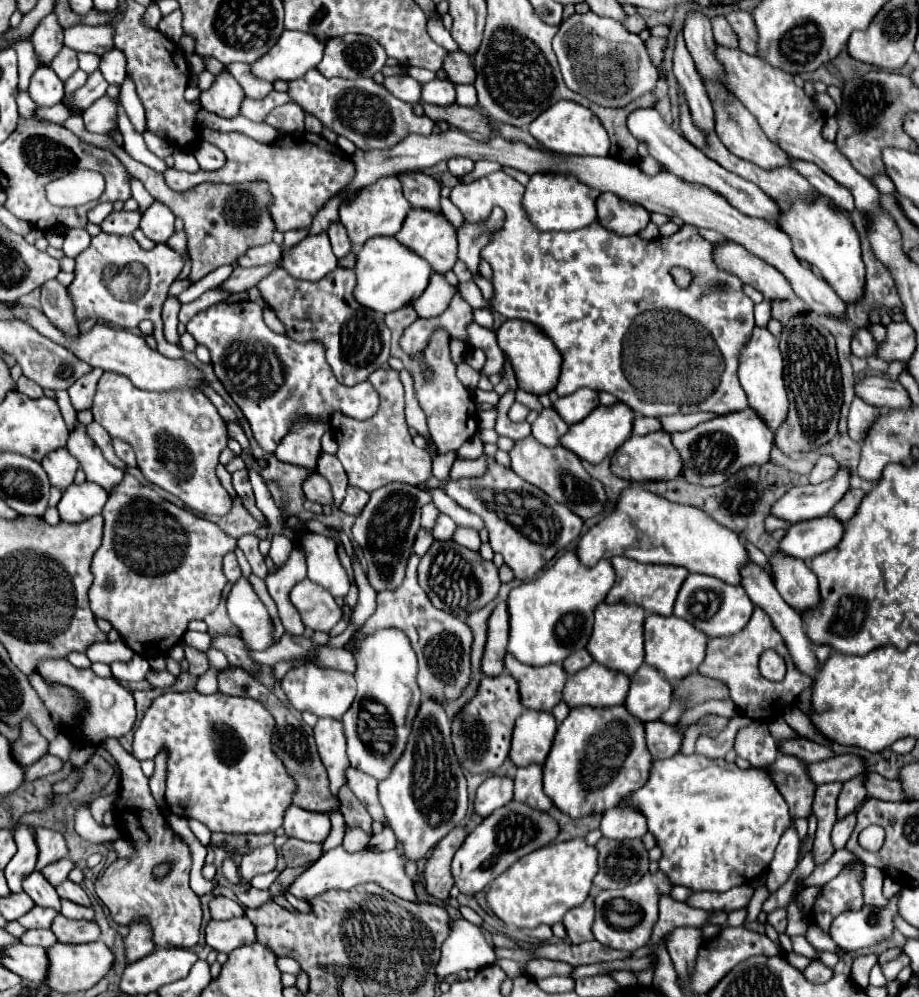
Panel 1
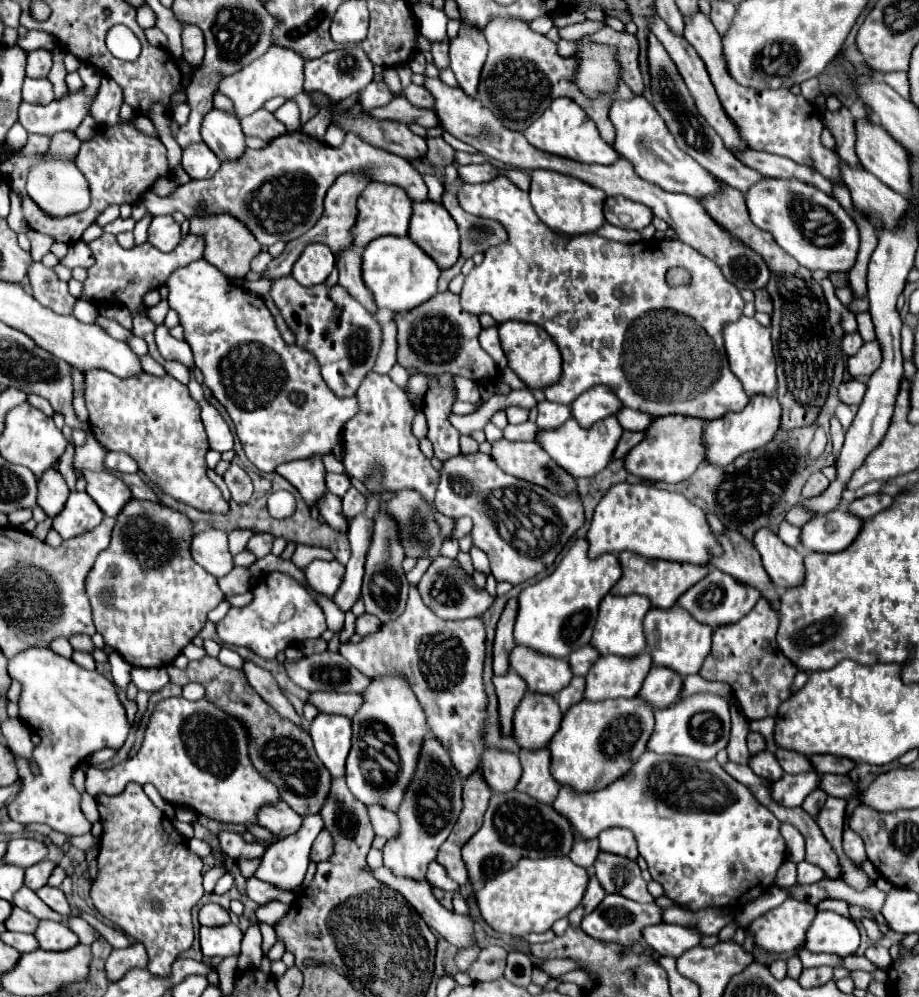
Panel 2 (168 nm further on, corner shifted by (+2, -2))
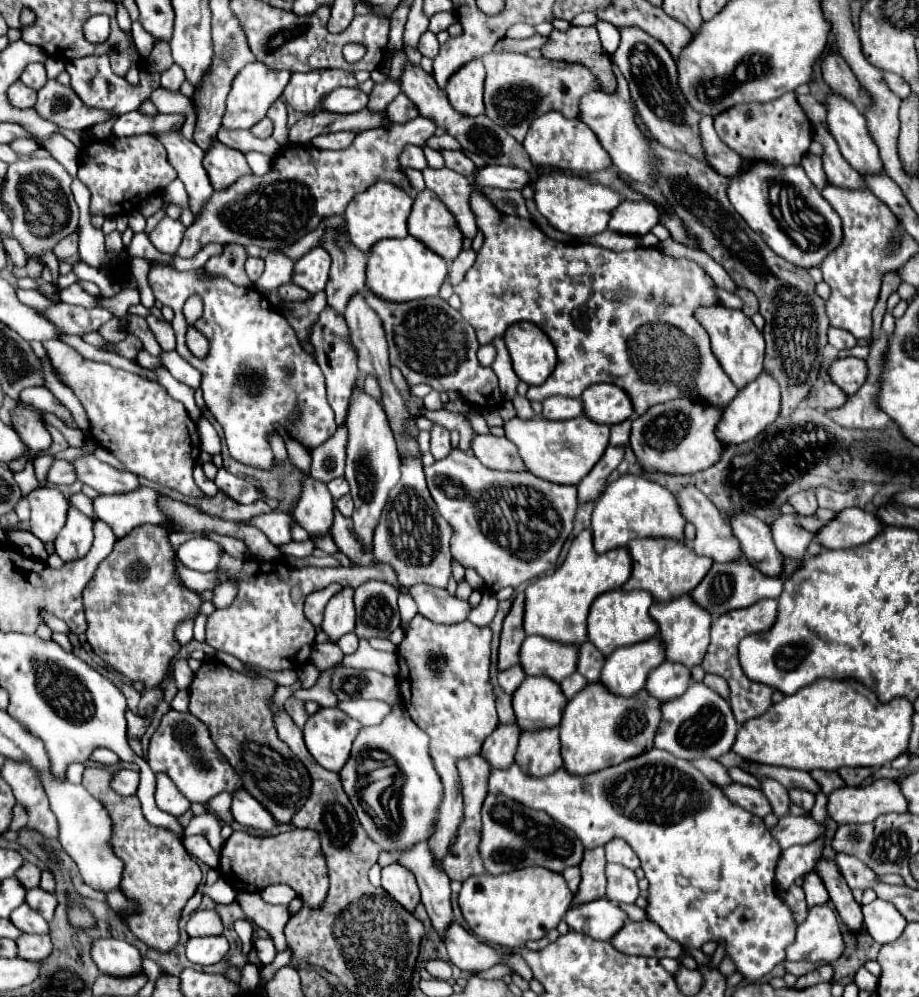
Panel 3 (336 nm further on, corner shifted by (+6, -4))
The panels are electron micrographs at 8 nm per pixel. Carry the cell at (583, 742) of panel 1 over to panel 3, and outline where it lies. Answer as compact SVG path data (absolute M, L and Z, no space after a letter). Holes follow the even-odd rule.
M588 683L584 691L580 691L574 699L568 701L562 713L562 723L560 723L560 741L562 741L562 759L564 759L564 769L570 775L590 775L592 771L600 771L604 767L620 765L624 759L632 759L648 749L654 747L654 735L660 723L660 701L652 695L648 695L646 689L638 691L634 697L618 697L610 695L602 683Z

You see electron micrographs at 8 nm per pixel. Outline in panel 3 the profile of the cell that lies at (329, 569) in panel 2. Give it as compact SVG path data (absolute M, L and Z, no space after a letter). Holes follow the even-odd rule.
M330 583L328 587L324 587L324 589L320 589L320 591L314 591L312 595L306 597L304 613L306 613L306 617L308 617L316 627L320 627L320 623L322 623L326 603L328 603L330 597L332 597L334 593L338 593L340 589L342 589L340 583Z

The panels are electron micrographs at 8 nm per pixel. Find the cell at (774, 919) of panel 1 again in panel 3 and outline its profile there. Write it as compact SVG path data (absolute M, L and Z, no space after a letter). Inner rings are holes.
M650 749L634 759L628 759L616 767L608 767L604 771L596 771L590 773L586 777L576 777L576 775L568 775L564 769L558 769L556 773L544 777L544 779L536 779L530 775L524 775L520 771L520 767L514 763L510 769L506 771L492 771L490 773L490 781L488 781L488 793L504 793L510 799L516 799L520 803L524 803L526 807L534 807L540 809L544 813L548 813L552 819L556 819L558 823L562 823L564 827L572 829L576 833L576 837L584 843L586 849L598 847L598 845L606 845L612 837L622 837L640 857L642 861L642 869L646 873L646 879L650 883L648 887L648 919L656 921L662 931L666 935L670 935L674 941L678 941L680 945L688 947L688 949L700 949L706 941L724 941L726 943L726 953L732 957L732 961L736 963L738 971L748 979L748 981L760 981L762 977L766 977L776 965L780 965L786 959L786 947L792 945L792 939L796 937L796 921L792 919L792 909L785 903L780 901L778 891L776 891L776 883L774 883L774 871L776 871L776 863L780 859L780 845L776 843L776 839L772 839L770 829L764 825L764 821L748 811L744 811L742 807L736 807L736 803L728 803L728 799L724 799L724 793L720 791L720 787L716 783L712 783L708 777L702 775L702 771L696 771L696 767L692 767L692 761L684 761L678 759L674 755L670 755L668 751L662 749Z

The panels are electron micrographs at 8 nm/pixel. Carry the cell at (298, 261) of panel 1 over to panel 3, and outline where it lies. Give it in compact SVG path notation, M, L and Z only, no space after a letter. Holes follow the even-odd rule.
M314 247L308 255L300 257L294 263L292 283L306 289L308 293L318 293L326 287L330 269L330 255L322 247Z

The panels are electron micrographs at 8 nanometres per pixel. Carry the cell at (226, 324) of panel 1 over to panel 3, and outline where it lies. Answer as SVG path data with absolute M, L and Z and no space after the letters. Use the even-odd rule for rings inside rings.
M152 267L148 281L154 297L174 311L172 327L176 333L176 351L200 371L204 401L222 425L230 455L236 461L256 469L274 469L276 459L270 437L278 433L276 425L308 451L322 445L336 431L336 421L332 407L326 401L326 387L324 381L320 381L316 359L300 347L288 321L282 315L276 315L276 311L268 307L268 299L254 287L238 287L220 275L208 273L204 267L186 273L168 267ZM192 295L200 295L204 301L204 313L194 321L194 329L210 343L204 359L192 355L186 345L186 331L190 325L182 307ZM284 367L292 367L292 375L284 375ZM232 377L234 381L226 381ZM226 389L234 395L226 395Z

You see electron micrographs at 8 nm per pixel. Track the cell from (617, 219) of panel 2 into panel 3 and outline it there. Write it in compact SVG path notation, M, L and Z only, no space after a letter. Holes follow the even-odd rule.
M622 201L616 211L612 211L612 219L608 229L624 235L646 235L658 223L658 209L650 201Z

